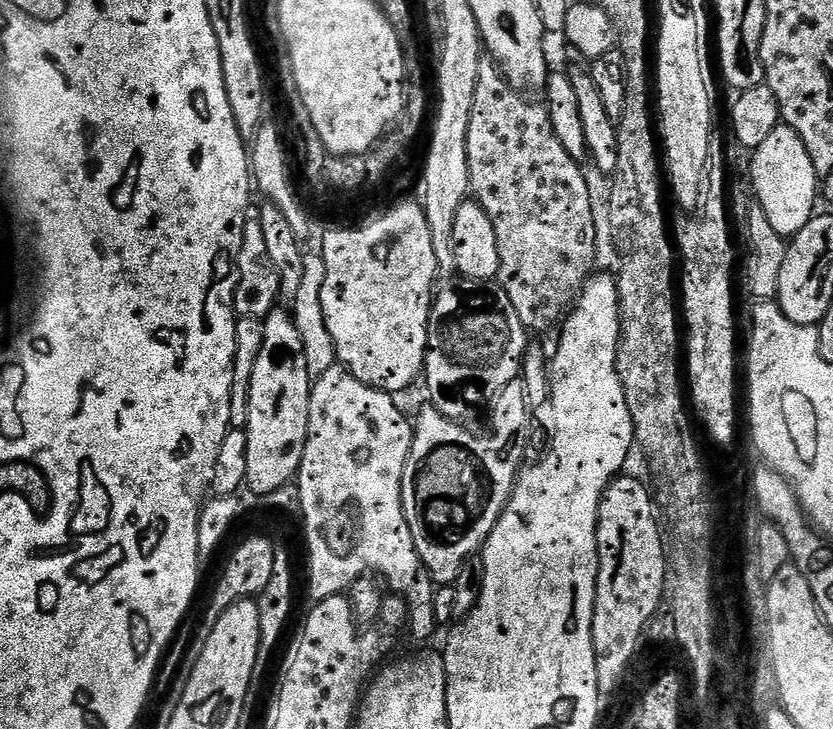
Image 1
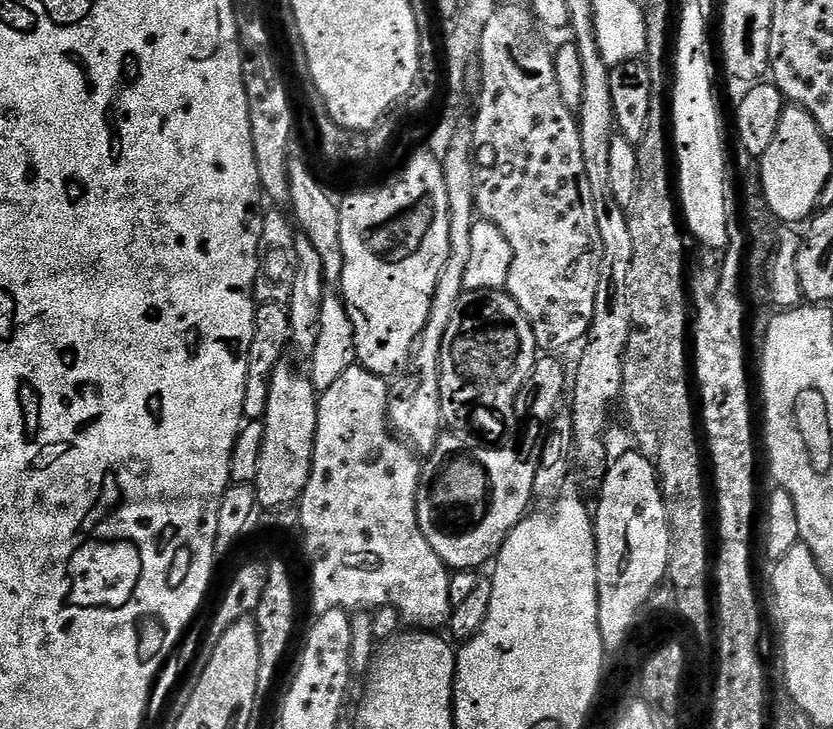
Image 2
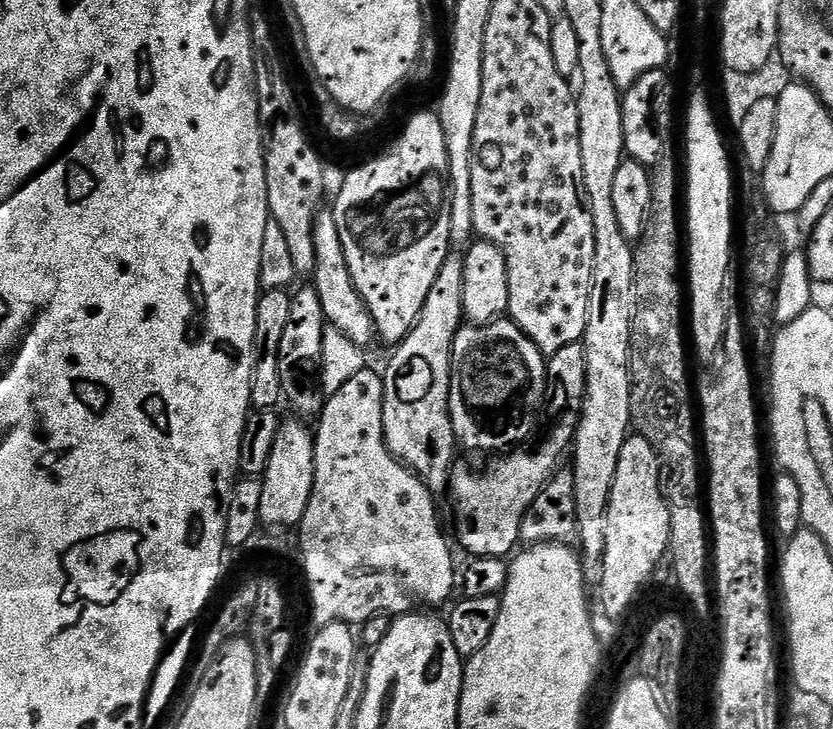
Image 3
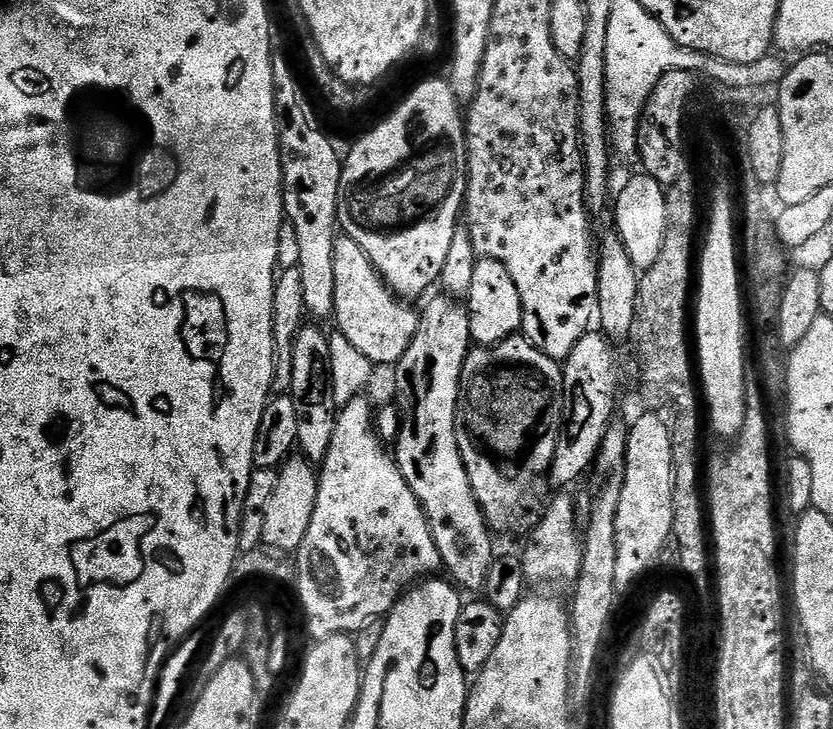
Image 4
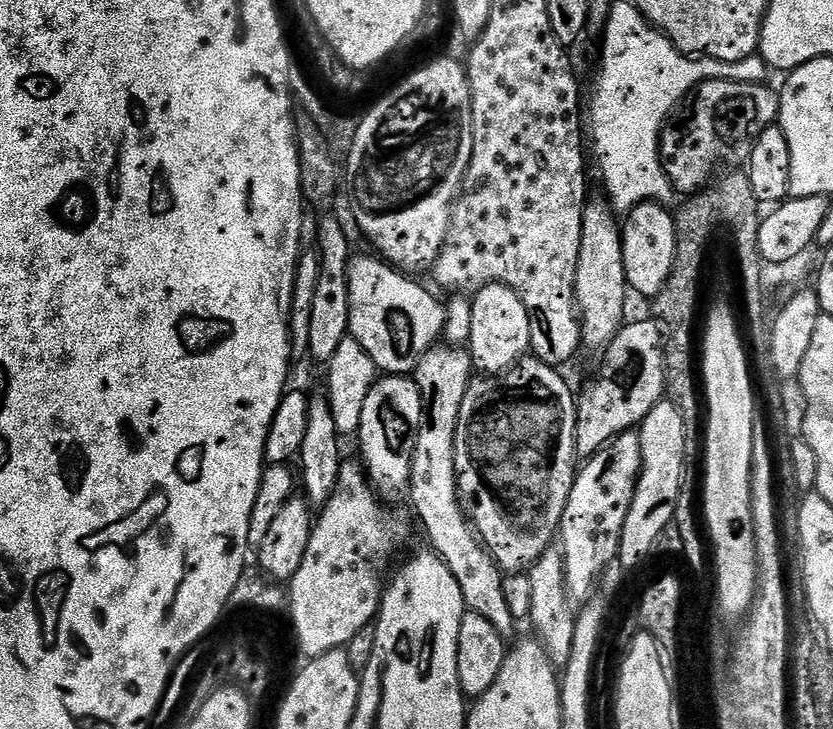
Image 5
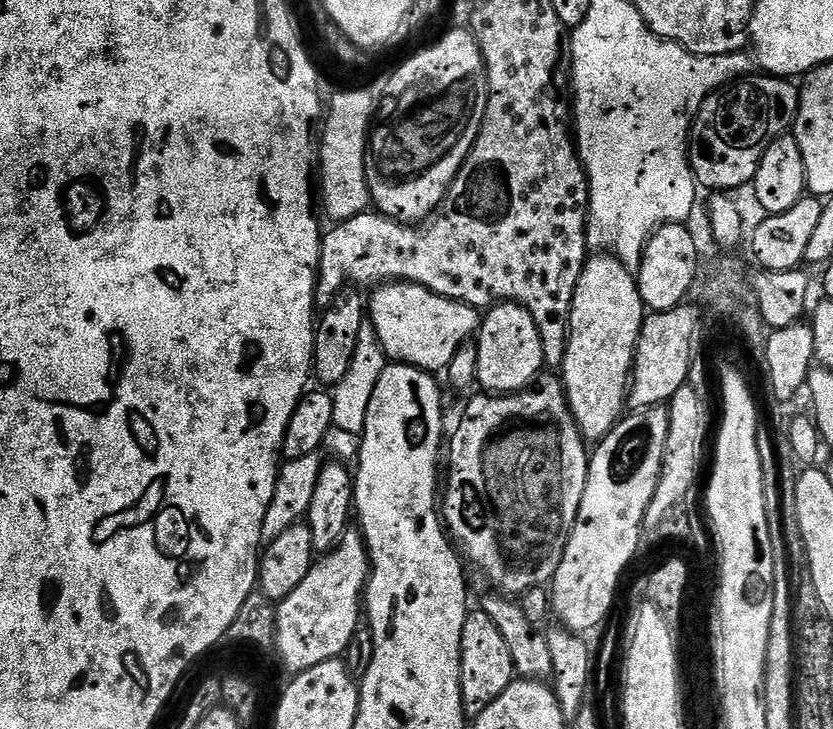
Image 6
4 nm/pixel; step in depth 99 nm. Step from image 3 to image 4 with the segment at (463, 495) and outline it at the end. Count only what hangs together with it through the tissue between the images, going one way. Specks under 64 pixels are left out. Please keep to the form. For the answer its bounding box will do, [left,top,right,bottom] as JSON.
[550,335,616,490]

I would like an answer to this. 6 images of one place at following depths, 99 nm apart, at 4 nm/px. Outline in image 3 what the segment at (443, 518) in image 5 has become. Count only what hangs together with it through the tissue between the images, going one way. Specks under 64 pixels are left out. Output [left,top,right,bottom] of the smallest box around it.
[383,262,465,494]

